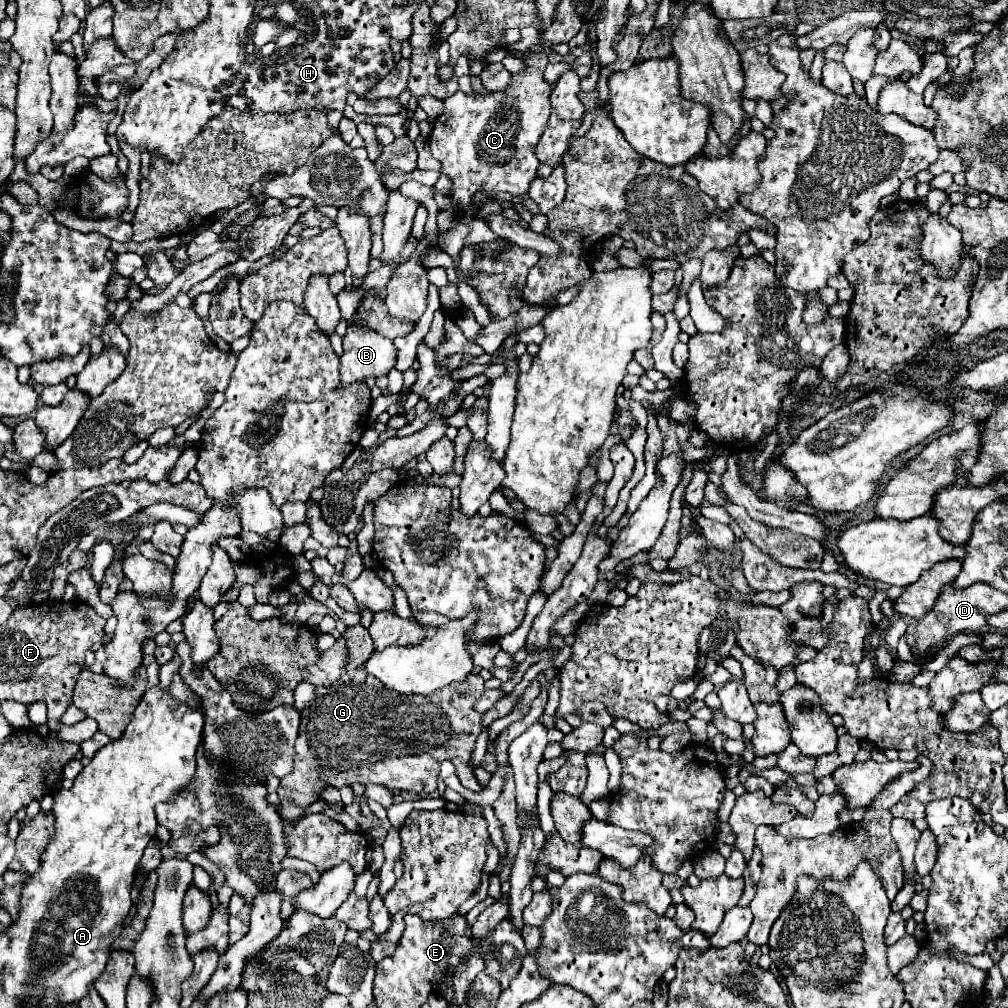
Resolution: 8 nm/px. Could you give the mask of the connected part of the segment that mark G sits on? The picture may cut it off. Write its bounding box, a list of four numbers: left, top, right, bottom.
[277,626,485,824]

